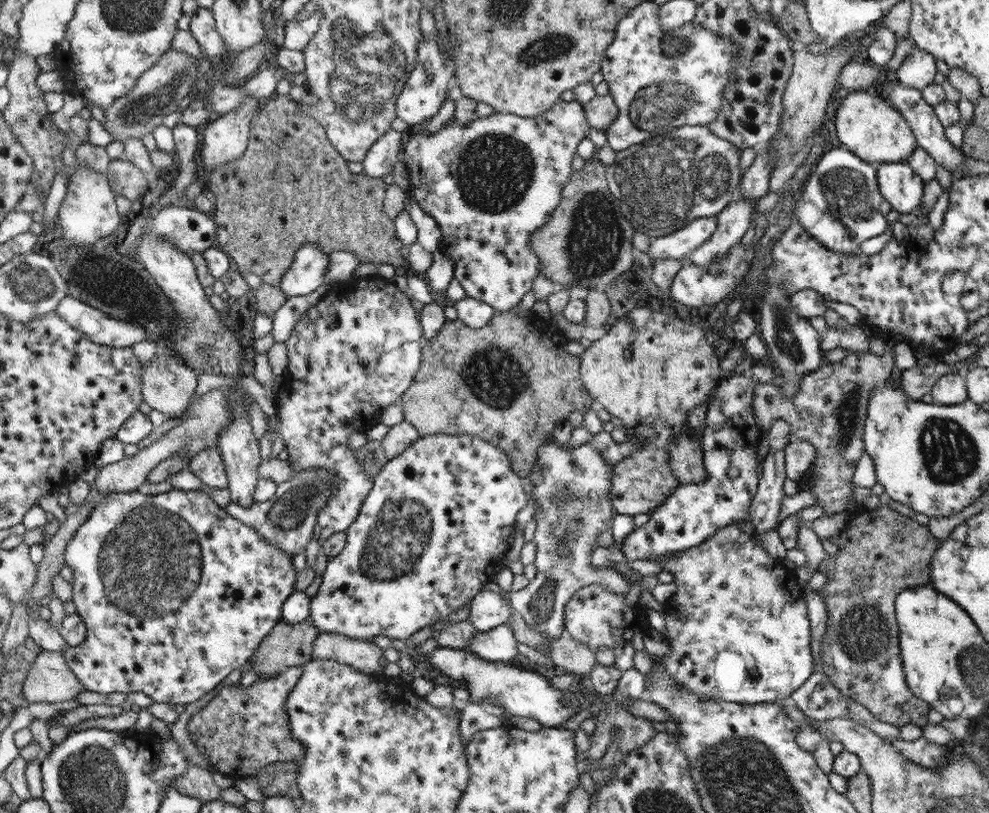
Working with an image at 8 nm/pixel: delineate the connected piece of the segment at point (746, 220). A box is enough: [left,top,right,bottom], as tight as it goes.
[684,198,755,267]

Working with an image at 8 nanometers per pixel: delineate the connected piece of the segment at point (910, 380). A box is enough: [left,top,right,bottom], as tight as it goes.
[902,364,950,400]

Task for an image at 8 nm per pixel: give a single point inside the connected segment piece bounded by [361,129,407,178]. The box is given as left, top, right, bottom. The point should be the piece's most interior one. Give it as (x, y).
(380, 159)

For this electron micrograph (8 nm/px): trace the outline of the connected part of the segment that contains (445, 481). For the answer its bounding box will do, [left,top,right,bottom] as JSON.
[309,434,526,642]

